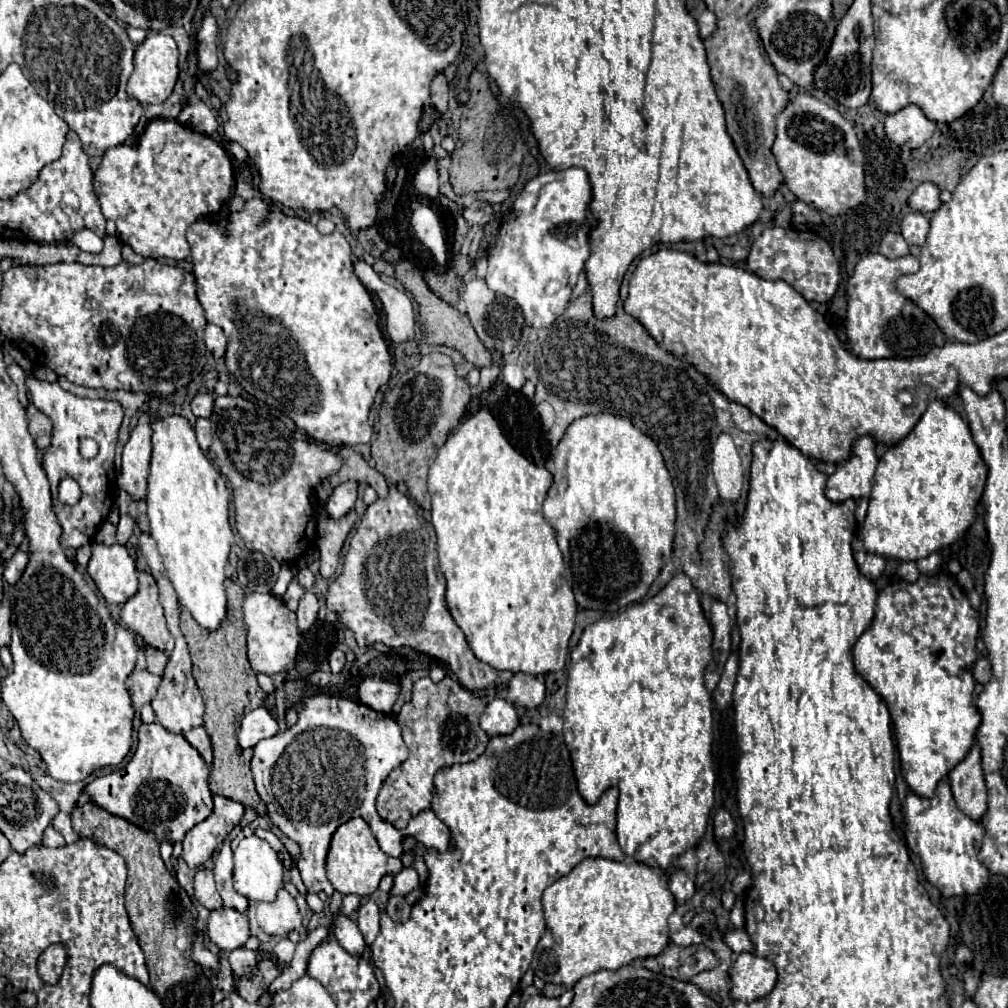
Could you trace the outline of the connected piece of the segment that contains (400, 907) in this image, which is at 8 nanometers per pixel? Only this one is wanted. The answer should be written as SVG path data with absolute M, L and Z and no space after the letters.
M392 895L390 901L388 901L388 907L386 907L388 915L394 919L394 921L406 921L408 915L410 915L410 905L406 903L406 897L402 895Z

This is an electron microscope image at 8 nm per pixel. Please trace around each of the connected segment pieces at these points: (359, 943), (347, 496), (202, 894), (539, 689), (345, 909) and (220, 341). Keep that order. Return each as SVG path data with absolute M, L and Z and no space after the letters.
M338 917L336 919L336 941L352 955L356 957L362 957L364 949L366 949L366 943L364 943L364 937L358 929L358 925L354 921L350 921L348 917Z
M346 481L342 485L338 485L328 503L326 503L326 513L328 517L332 519L340 519L344 517L348 511L354 509L354 503L356 503L356 493L358 493L358 485L354 481Z
M198 869L194 877L194 895L210 911L222 907L222 899L214 885L214 873L210 869Z
M516 673L512 677L512 681L510 681L508 697L518 707L536 709L544 701L544 697L546 697L546 693L544 693L544 681L540 677L534 677L534 675Z
M344 895L338 913L340 915L352 915L358 907L360 907L360 895Z
M208 325L206 327L206 333L204 333L204 341L206 341L206 349L214 355L214 359L220 359L226 351L226 337L224 337L224 331L216 325Z

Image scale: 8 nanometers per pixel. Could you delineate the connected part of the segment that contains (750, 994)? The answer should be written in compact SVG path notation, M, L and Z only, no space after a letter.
M740 953L730 977L730 997L742 1003L752 1003L768 995L774 989L776 979L778 975L772 961L754 953Z

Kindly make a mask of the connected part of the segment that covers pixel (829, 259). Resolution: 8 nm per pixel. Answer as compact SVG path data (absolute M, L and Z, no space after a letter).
M794 227L764 229L764 233L752 243L746 265L752 273L756 273L762 279L782 279L790 283L806 301L828 303L838 291L838 261L834 259L830 245L812 231L800 231Z

